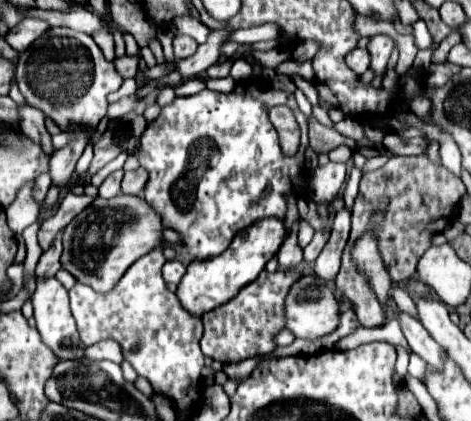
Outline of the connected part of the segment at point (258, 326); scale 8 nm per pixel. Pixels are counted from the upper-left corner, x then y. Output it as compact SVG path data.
M278 269L274 273L262 271L258 279L248 283L234 299L204 313L204 337L200 341L202 353L220 363L240 363L258 353L274 351L274 337L286 327L284 299L296 279L300 279L300 273L292 269Z

